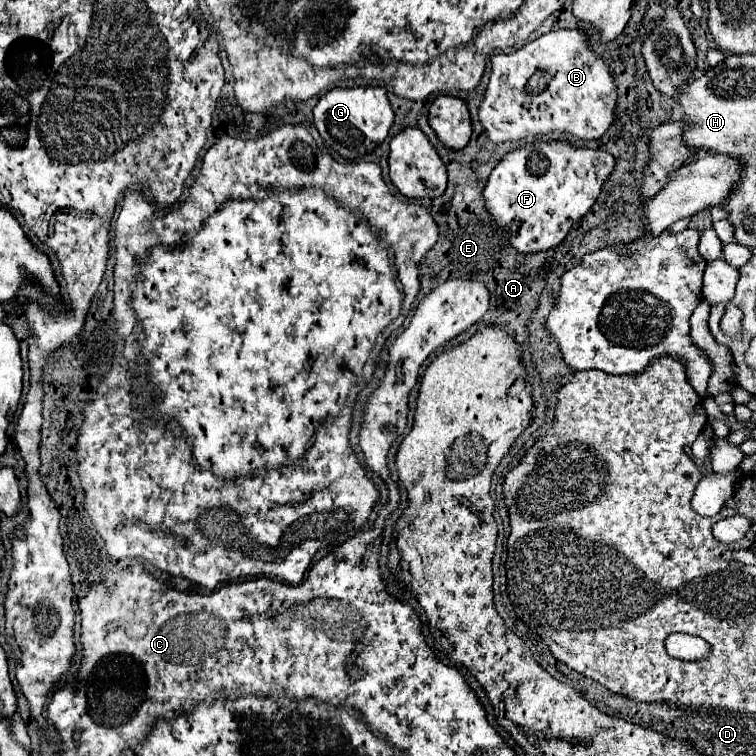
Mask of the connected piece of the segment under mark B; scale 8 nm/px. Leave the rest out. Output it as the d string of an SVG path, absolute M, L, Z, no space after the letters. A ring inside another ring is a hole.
M558 29L538 37L532 43L526 43L516 53L494 55L492 57L492 75L486 87L484 101L480 103L480 123L488 133L492 143L506 141L534 141L542 135L558 133L558 135L574 135L582 141L600 139L610 123L614 121L614 105L616 105L616 85L610 75L608 65L590 53L586 35L578 29Z

